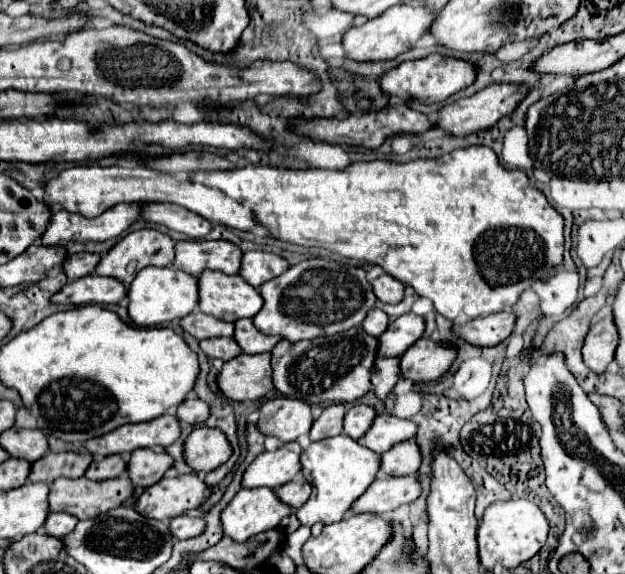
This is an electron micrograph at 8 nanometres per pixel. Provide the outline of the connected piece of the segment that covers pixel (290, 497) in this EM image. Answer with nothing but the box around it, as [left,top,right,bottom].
[275,479,311,509]

